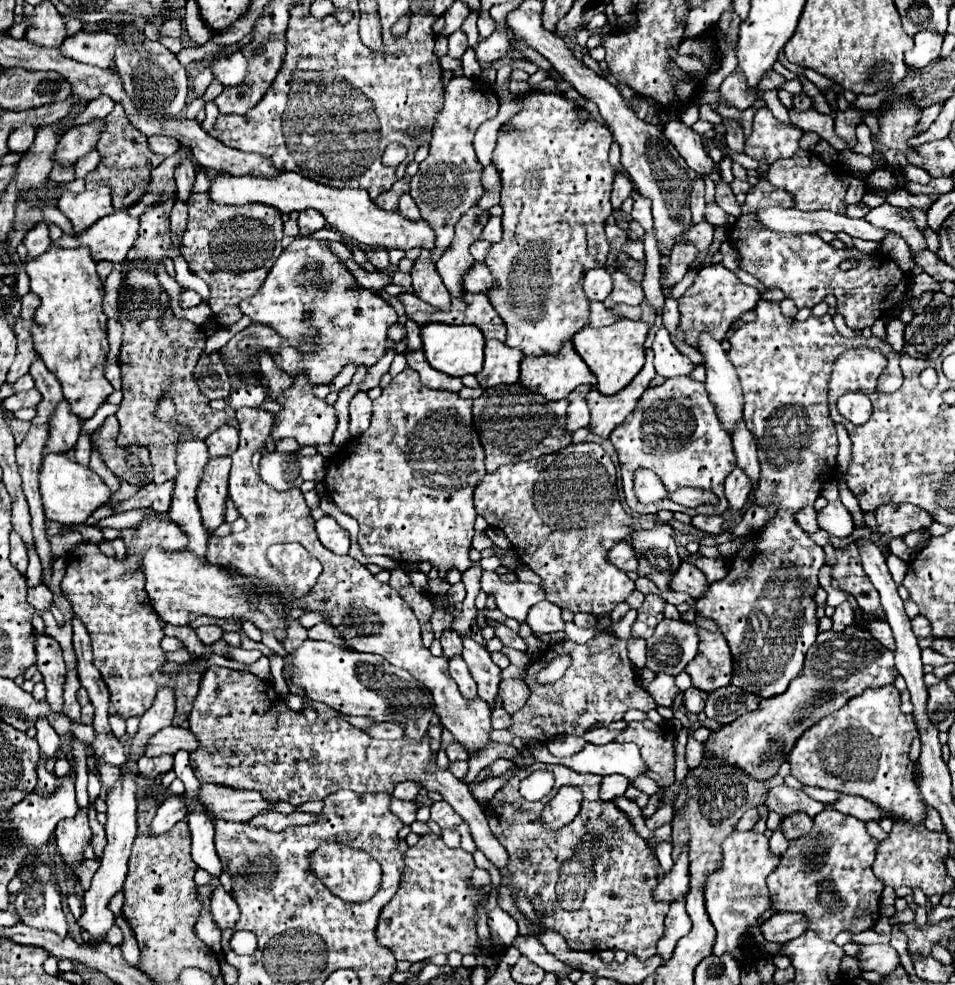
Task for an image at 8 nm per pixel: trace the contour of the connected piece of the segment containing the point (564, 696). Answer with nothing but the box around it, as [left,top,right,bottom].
[509,632,657,744]

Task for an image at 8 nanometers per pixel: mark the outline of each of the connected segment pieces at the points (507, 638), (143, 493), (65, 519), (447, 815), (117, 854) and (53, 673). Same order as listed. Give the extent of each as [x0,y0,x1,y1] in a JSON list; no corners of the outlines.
[[489,620,527,652],[115,480,175,512],[39,454,111,524],[431,802,461,830],[77,776,137,944],[35,630,65,712]]

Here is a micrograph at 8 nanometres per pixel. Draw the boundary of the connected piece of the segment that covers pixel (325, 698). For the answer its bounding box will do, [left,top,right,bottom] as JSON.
[291,640,433,740]

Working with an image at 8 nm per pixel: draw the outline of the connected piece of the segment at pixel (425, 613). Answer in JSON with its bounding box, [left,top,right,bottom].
[399,586,435,648]

